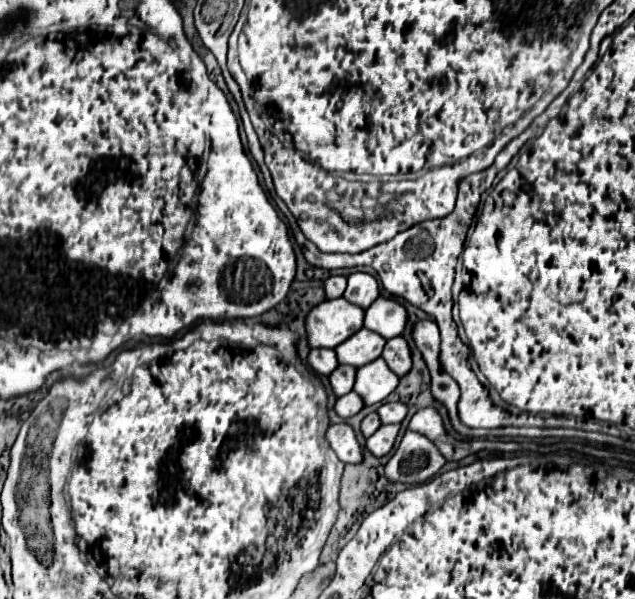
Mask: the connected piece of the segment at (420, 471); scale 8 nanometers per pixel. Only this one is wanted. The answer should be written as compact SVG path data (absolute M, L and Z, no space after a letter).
M408 431L386 465L386 477L390 481L416 485L436 475L444 463L446 459L428 437Z

